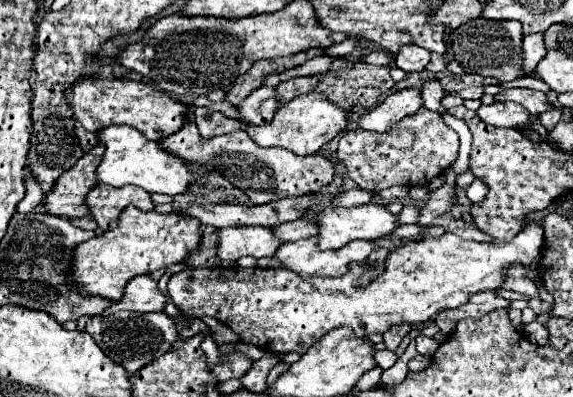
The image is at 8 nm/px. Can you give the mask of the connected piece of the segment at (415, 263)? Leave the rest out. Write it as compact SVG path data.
M537 223L523 227L511 241L477 243L453 233L409 241L391 251L385 271L369 287L357 289L355 281L367 271L365 265L353 265L343 277L303 279L289 269L189 269L169 279L169 295L185 315L209 315L225 323L243 343L253 343L269 353L295 351L303 355L313 343L335 327L349 325L355 335L385 333L391 325L423 325L443 309L455 309L475 293L499 289L505 281L505 269L525 265L539 257L543 229Z

